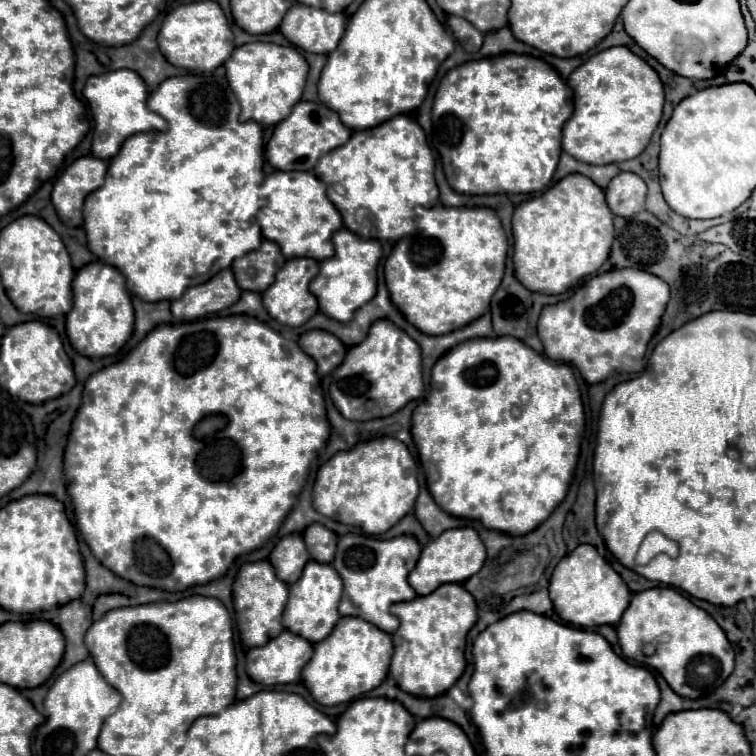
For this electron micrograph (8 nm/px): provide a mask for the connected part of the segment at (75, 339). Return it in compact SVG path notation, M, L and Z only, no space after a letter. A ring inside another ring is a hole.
M106 263L84 265L72 283L74 307L66 315L66 331L72 347L84 357L114 355L128 341L134 327L134 309L124 285L124 275Z

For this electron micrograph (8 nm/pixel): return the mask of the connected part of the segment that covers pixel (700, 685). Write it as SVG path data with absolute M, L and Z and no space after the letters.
M654 587L636 593L628 609L622 613L616 631L622 653L638 663L658 669L668 685L682 697L696 699L704 695L708 683L710 689L718 687L718 683L734 669L734 653L730 653L732 645L724 637L720 625L672 587Z

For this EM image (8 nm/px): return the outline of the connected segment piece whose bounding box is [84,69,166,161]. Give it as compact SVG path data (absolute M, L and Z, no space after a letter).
M118 69L108 71L104 75L92 75L86 79L84 97L88 101L90 113L94 117L94 135L92 135L92 155L108 161L114 157L124 143L126 137L140 131L152 131L152 129L166 129L166 121L152 113L146 107L148 87L142 81L142 77L130 69Z

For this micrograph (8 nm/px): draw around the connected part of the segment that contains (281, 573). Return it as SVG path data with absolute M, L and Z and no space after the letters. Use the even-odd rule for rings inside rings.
M292 533L282 537L276 547L270 553L270 563L276 569L276 575L284 581L284 583L294 583L298 581L304 565L308 563L308 551L304 545L304 539L300 533Z

